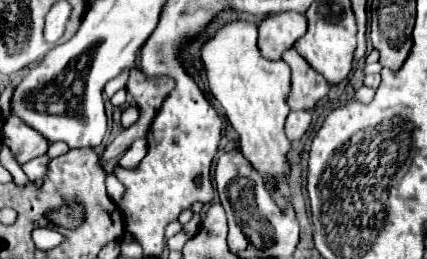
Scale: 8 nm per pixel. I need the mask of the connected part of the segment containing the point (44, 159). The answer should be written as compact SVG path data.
M40 155L40 157L24 163L22 169L24 169L24 173L28 175L28 181L34 183L34 181L44 179L44 177L46 177L46 171L48 171L48 161L50 161L48 155Z

